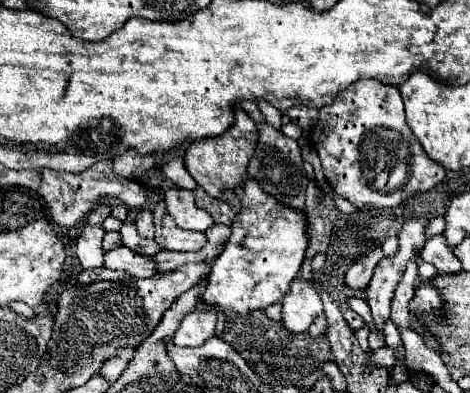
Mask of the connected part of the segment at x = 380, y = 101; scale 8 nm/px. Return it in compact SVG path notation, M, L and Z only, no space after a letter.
M358 80L340 92L332 104L320 108L312 142L332 190L360 210L394 208L406 198L434 188L446 176L440 164L426 158L426 152L406 124L398 88L378 80Z

